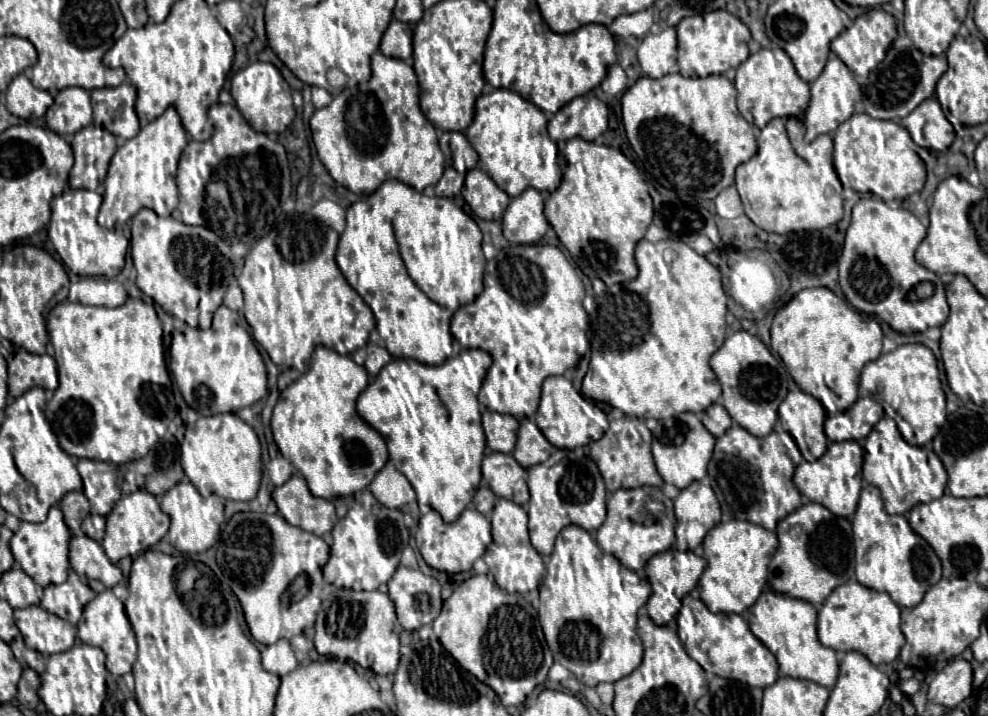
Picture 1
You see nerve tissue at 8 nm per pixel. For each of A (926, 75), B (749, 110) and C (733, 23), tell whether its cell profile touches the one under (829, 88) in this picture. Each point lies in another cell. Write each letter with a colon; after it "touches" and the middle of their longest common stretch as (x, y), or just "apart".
A: touches (861, 94)
B: touches (808, 101)
C: apart

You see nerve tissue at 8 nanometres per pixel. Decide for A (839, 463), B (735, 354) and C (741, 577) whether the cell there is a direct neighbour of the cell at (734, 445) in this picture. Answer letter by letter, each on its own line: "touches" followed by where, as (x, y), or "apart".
A: touches (794, 482)
B: touches (753, 434)
C: touches (760, 524)

